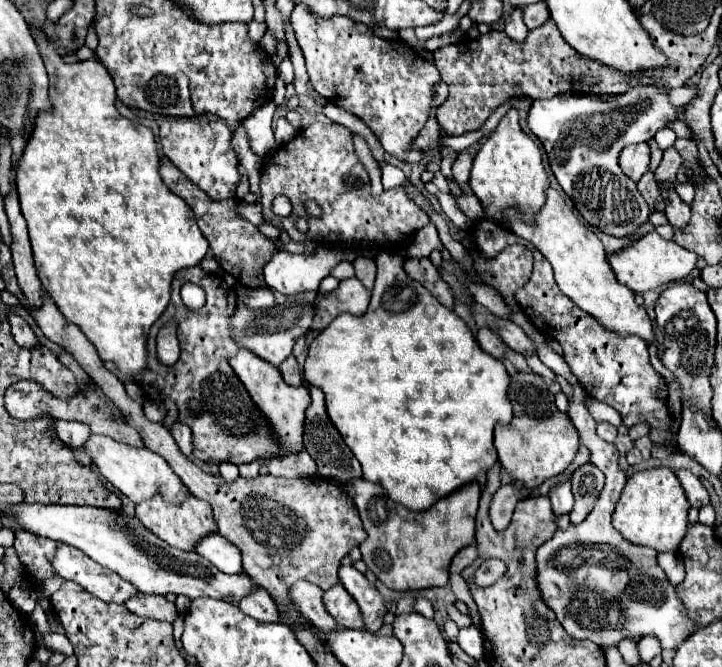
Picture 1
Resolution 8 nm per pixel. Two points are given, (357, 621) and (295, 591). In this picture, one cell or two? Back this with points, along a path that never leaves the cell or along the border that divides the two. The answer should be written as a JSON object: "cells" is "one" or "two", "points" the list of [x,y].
{"cells":"two","points":[[324,592],[322,597],[323,604],[325,605],[327,612],[335,619],[335,622],[337,622],[337,624],[341,628]]}

